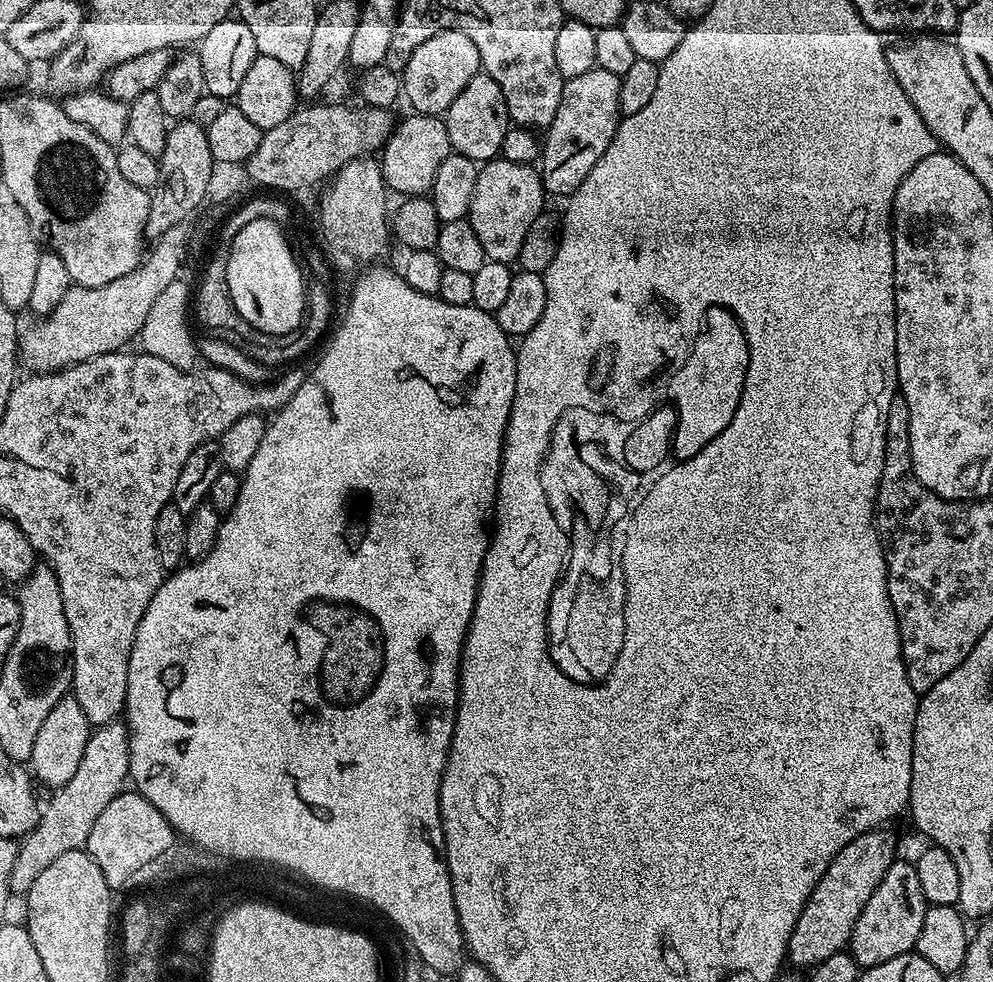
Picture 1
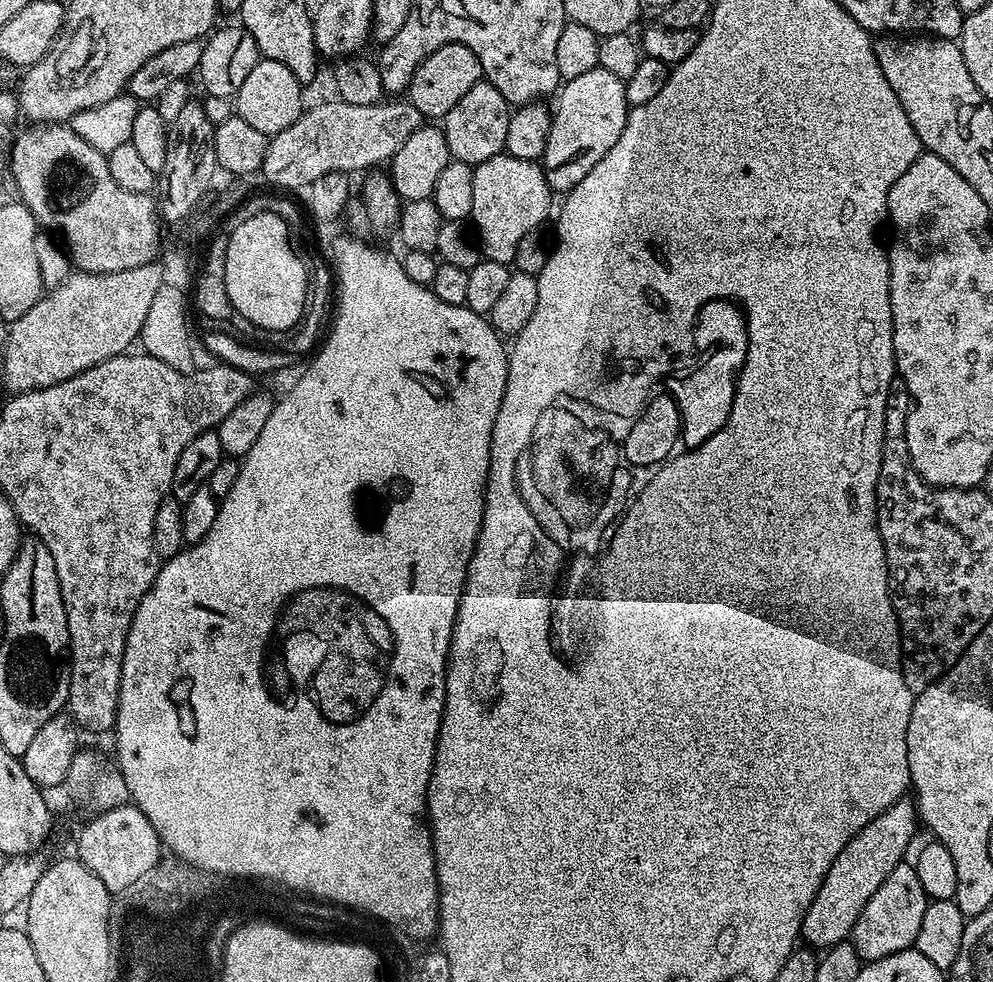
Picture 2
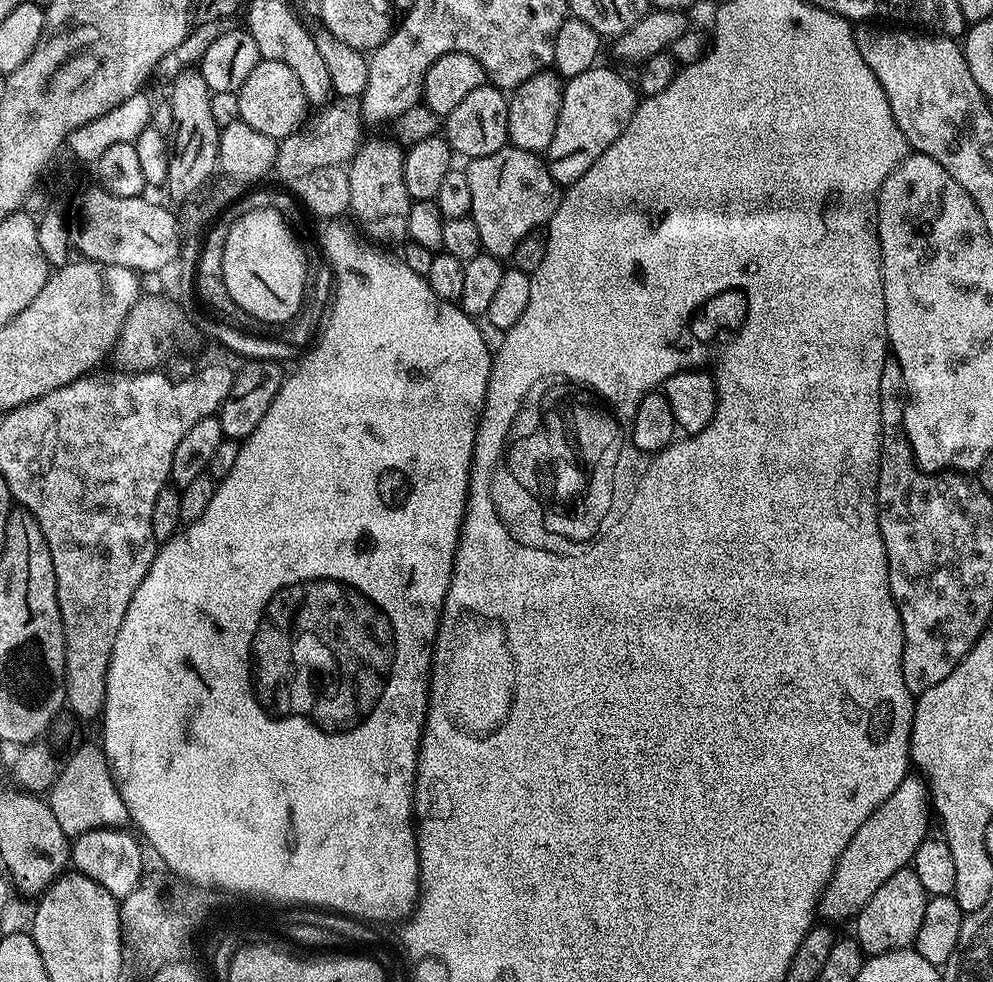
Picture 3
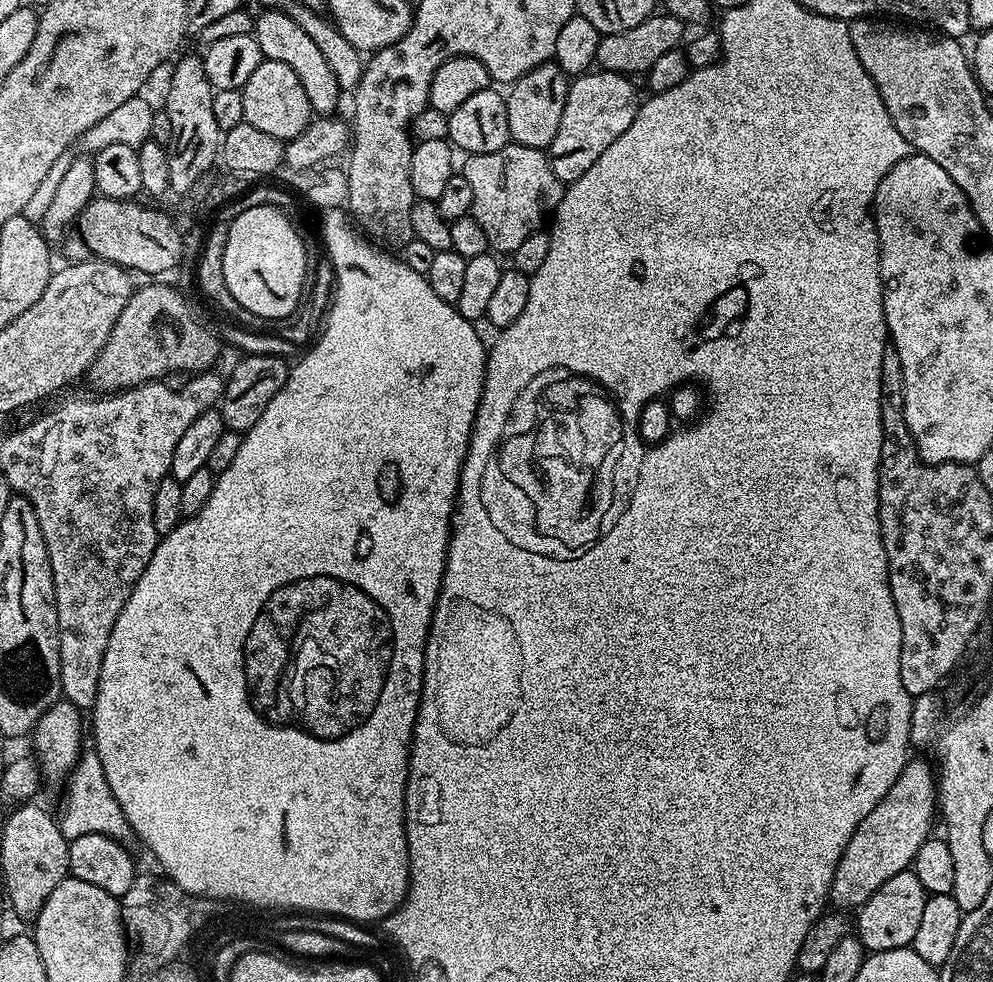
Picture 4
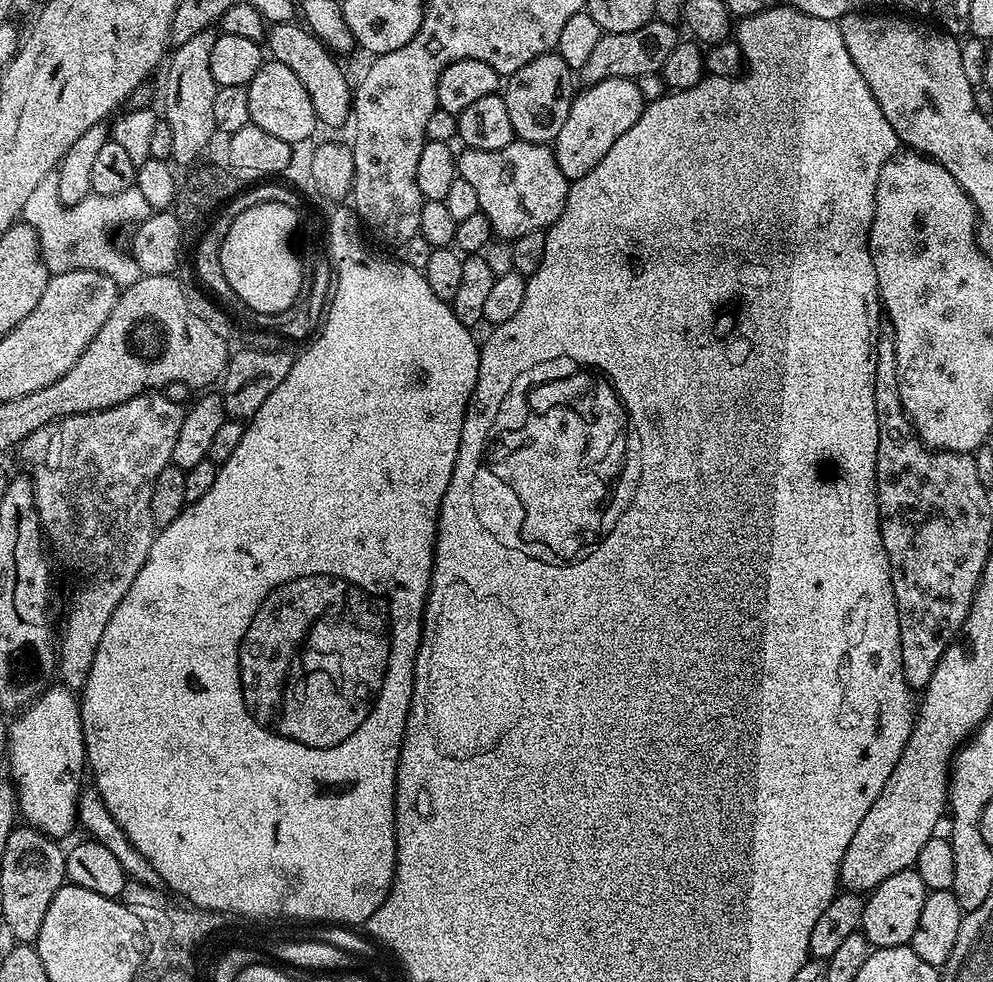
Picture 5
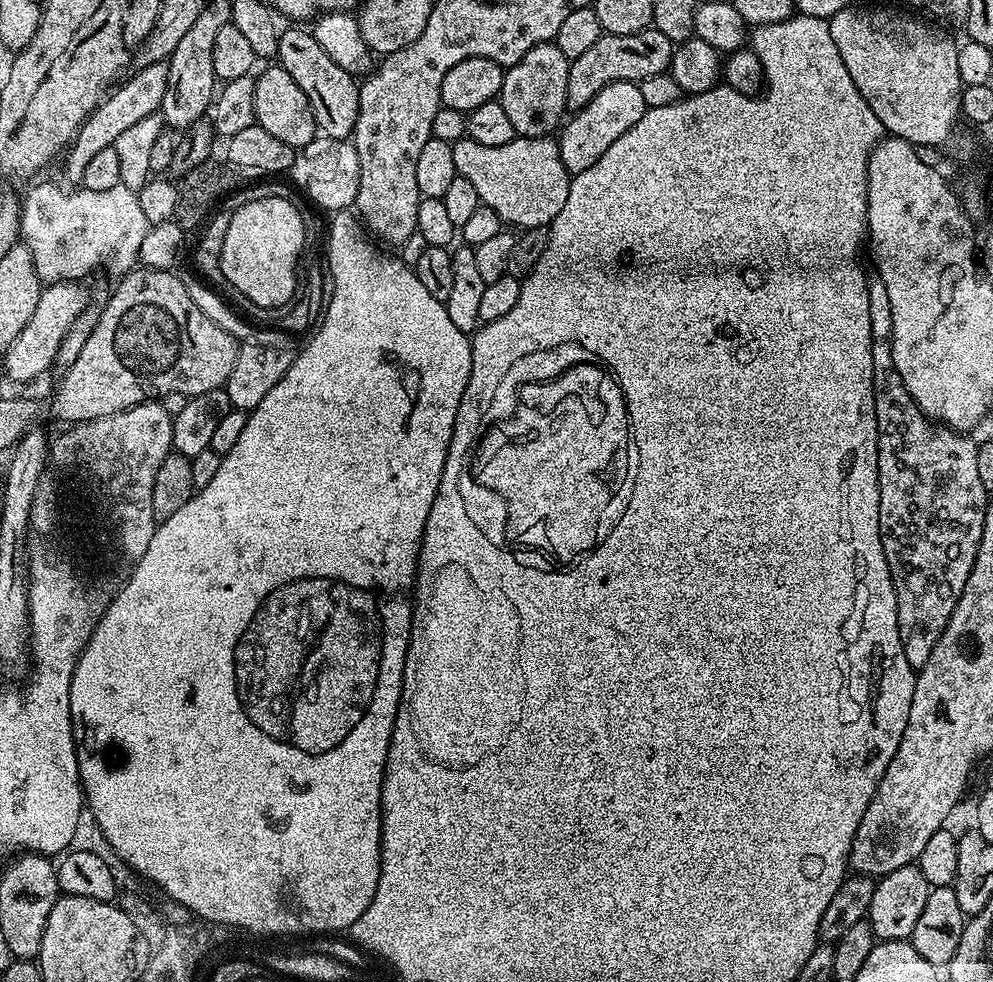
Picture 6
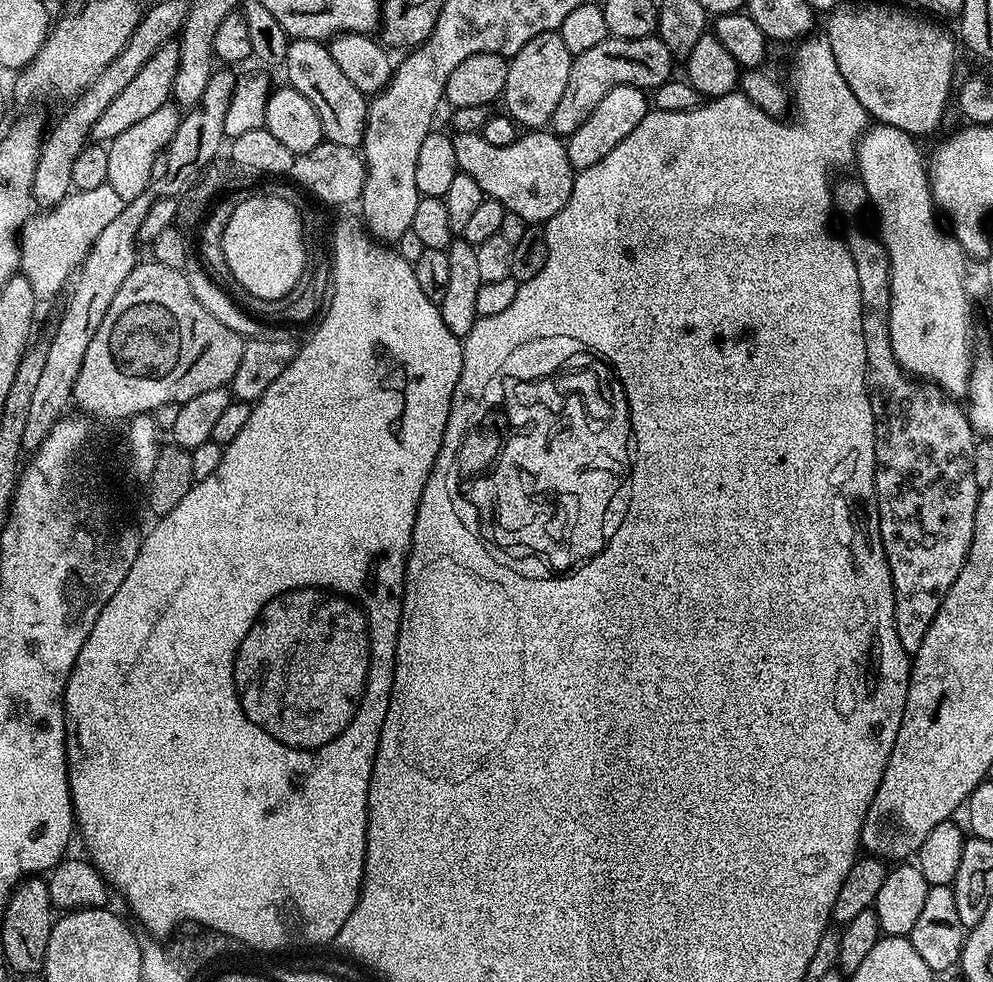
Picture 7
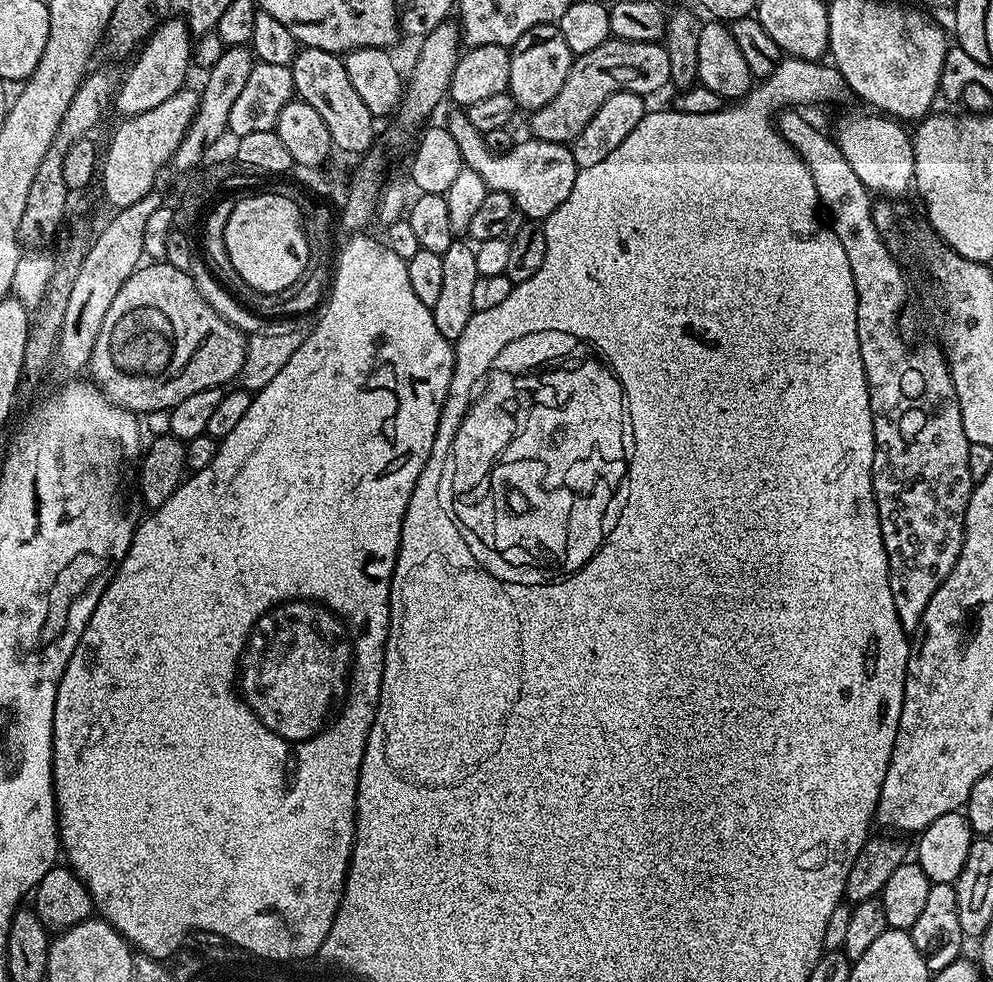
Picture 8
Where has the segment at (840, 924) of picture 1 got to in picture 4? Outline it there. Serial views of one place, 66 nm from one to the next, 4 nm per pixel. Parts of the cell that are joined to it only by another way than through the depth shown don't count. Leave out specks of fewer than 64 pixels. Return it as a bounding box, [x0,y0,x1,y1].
[828,758,938,909]

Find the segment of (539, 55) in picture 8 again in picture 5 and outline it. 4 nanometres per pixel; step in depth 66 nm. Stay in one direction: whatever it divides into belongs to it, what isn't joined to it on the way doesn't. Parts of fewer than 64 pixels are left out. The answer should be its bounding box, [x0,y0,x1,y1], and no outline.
[502,50,574,145]

